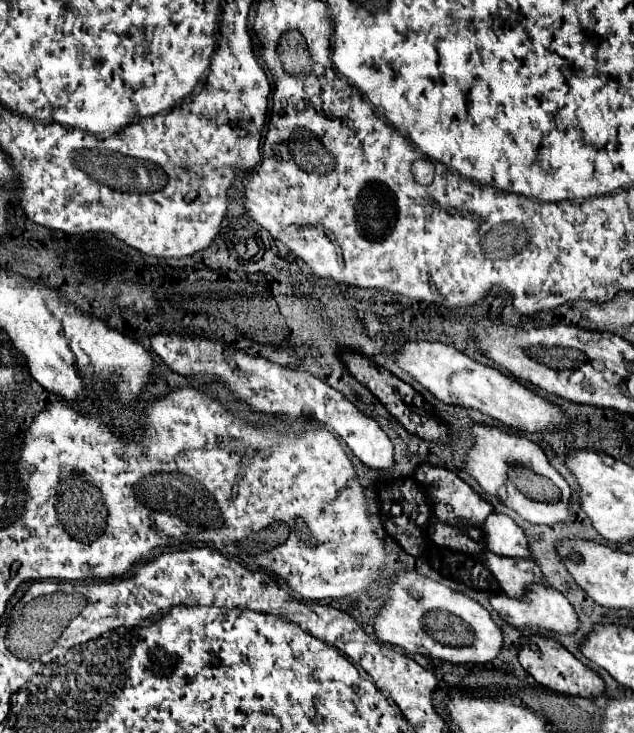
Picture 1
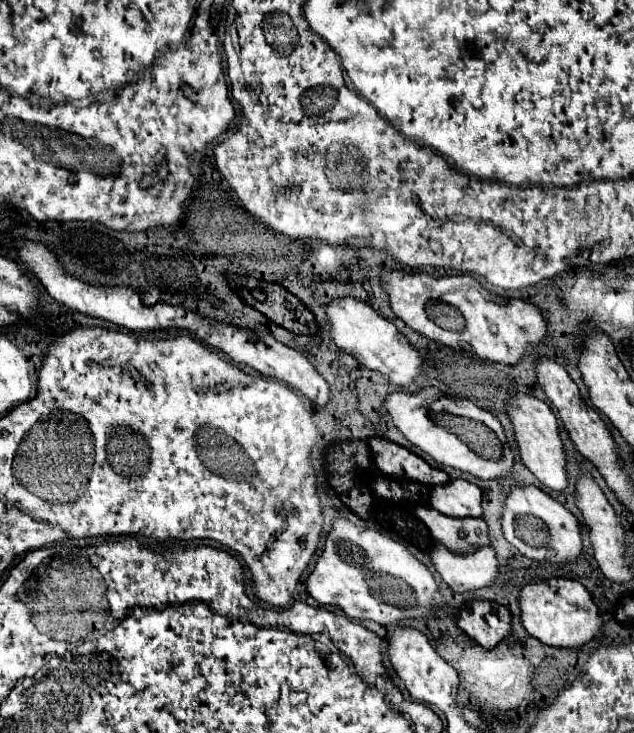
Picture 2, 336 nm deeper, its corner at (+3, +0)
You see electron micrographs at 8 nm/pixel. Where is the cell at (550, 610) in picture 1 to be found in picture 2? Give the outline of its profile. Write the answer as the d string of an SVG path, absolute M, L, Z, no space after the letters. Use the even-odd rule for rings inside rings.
M436 545L430 559L454 593L474 593L490 587L498 579L500 571L500 563L492 547L476 549L468 555L452 555L446 547Z

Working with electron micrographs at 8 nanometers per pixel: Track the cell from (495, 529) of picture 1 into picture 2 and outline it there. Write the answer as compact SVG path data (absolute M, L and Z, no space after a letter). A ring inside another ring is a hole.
M462 479L432 489L430 505L448 517L482 517L482 491Z

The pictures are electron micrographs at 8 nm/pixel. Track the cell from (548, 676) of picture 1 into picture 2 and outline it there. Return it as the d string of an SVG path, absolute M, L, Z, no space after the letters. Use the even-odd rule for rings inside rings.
M490 601L466 603L458 613L456 623L486 649L494 649L512 635L512 613Z

